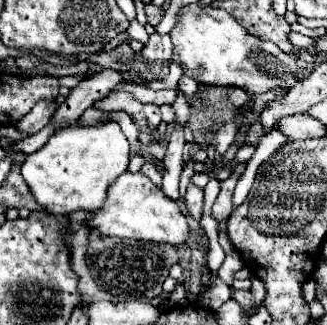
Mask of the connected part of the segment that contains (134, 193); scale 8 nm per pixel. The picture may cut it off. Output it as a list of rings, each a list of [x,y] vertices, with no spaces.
[[[125,171],[113,185],[109,187],[105,205],[99,211],[93,211],[87,217],[87,225],[91,229],[101,231],[101,235],[117,235],[121,239],[139,239],[139,241],[155,241],[155,243],[171,243],[181,245],[189,239],[187,217],[181,213],[179,205],[165,197],[165,193],[151,183],[149,177],[139,173]]]

